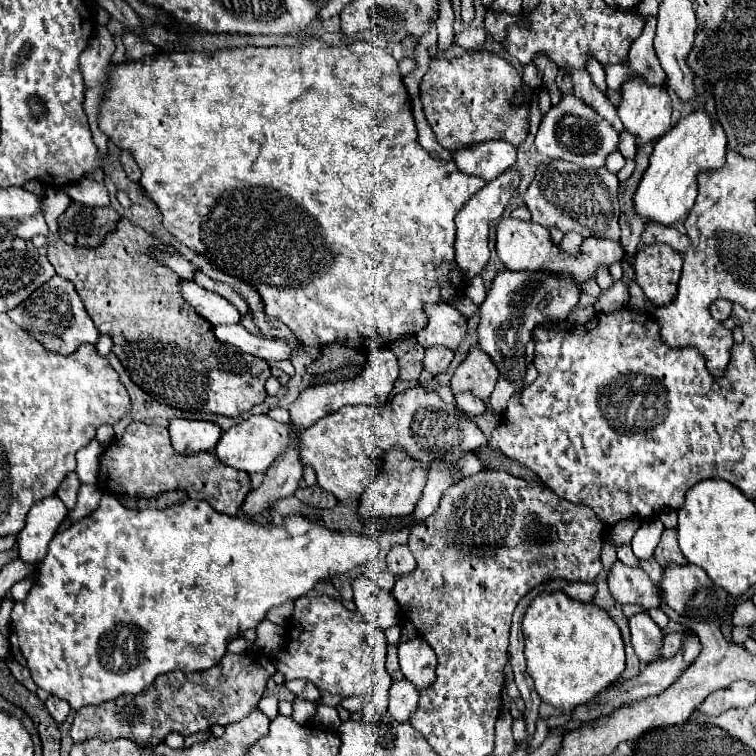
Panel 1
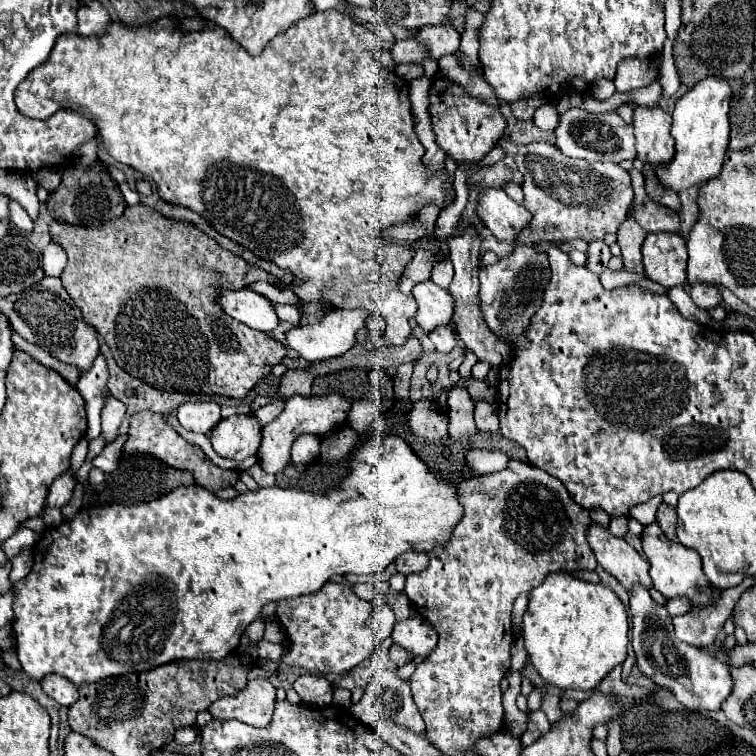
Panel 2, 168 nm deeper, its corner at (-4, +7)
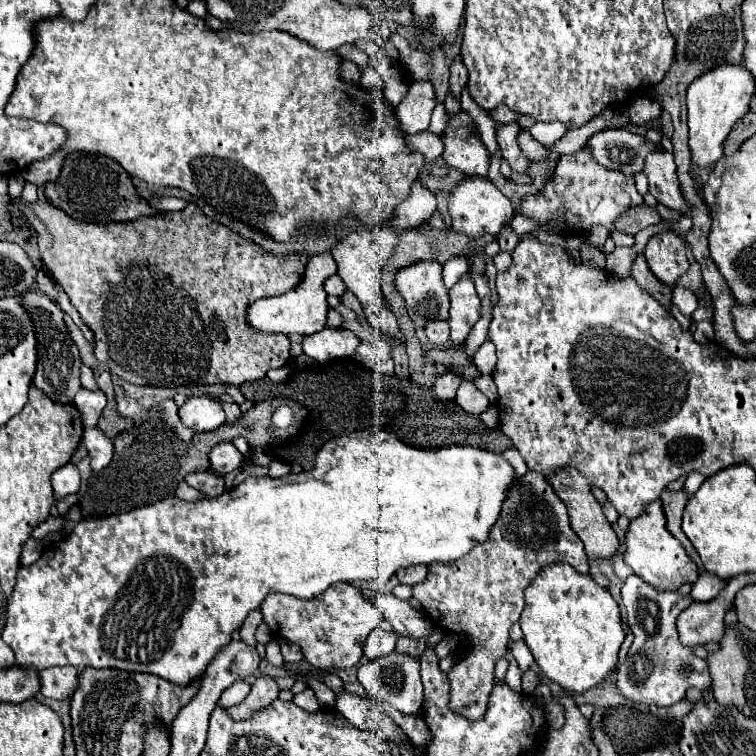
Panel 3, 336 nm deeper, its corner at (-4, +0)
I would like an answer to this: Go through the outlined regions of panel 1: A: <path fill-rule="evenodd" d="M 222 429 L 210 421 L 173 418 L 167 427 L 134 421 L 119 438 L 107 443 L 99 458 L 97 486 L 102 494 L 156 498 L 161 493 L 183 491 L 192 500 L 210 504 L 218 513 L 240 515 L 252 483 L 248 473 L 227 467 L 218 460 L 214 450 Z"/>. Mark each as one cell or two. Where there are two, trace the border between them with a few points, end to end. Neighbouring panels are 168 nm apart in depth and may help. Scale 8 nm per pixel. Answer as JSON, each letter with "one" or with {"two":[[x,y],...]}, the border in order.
{"A":{"two":[[167,427],[171,446],[177,453],[191,455],[202,451],[213,451]]}}

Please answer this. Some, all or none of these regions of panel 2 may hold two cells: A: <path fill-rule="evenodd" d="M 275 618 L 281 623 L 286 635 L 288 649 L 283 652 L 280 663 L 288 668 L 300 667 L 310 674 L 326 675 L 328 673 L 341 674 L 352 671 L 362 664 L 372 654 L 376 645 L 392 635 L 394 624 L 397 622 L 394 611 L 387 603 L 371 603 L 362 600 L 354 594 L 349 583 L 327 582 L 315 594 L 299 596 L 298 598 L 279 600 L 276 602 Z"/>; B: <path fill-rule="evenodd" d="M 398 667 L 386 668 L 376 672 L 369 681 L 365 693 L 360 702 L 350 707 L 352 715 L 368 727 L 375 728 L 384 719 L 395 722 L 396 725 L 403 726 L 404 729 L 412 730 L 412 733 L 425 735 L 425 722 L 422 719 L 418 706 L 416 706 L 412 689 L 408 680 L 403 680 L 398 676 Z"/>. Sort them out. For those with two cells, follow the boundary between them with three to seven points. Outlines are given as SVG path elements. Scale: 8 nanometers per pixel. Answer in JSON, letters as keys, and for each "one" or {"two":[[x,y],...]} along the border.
{"A":{"two":[[374,603],[374,610],[367,622],[377,643]]},"B":"one"}

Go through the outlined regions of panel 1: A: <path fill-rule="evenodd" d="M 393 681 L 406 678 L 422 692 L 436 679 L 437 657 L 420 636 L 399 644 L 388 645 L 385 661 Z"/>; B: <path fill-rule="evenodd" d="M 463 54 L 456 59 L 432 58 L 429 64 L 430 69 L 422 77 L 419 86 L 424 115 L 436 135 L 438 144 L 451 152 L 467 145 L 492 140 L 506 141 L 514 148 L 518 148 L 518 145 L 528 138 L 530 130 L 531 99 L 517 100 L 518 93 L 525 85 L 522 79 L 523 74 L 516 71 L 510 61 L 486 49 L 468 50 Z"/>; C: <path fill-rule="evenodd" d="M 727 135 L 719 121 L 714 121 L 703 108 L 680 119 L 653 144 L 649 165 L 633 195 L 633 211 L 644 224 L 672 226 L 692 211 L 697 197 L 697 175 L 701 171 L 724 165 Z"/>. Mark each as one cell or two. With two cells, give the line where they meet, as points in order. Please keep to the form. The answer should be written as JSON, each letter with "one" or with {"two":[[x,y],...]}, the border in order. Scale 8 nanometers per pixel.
{"A":{"two":[[399,644],[396,655],[399,670],[404,677]]},"B":"one","C":"one"}

